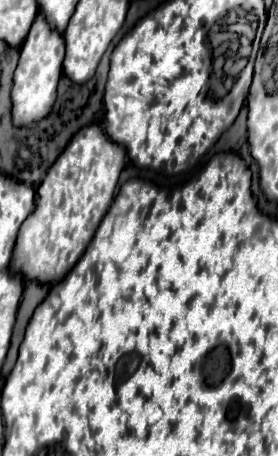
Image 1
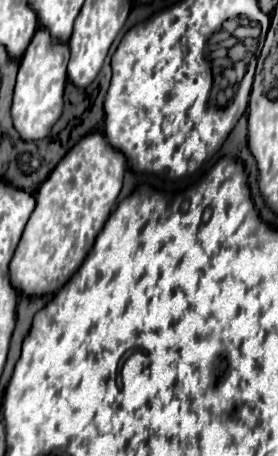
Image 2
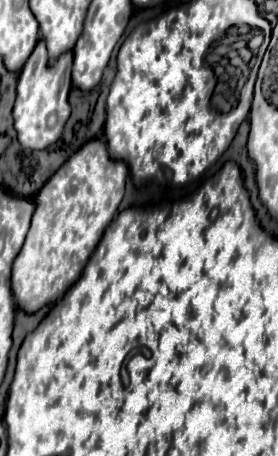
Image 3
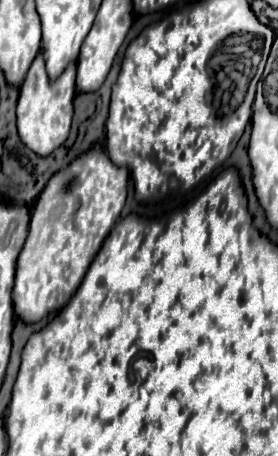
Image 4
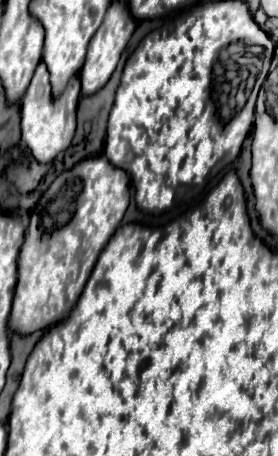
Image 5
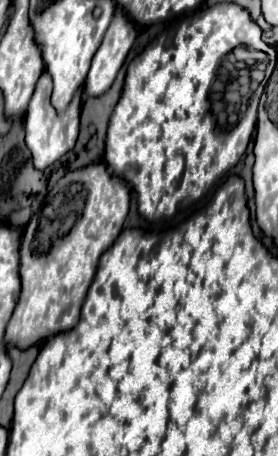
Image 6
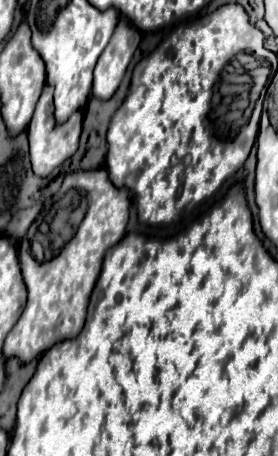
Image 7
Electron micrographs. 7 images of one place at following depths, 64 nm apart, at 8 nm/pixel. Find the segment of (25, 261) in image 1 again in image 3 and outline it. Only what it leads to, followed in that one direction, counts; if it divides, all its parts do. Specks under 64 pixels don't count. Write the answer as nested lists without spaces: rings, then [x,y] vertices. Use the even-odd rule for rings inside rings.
[[[100,138],[80,146],[36,194],[36,210],[20,254],[12,264],[12,292],[26,312],[54,304],[76,282],[90,254],[114,218],[124,196],[128,166],[112,160]]]

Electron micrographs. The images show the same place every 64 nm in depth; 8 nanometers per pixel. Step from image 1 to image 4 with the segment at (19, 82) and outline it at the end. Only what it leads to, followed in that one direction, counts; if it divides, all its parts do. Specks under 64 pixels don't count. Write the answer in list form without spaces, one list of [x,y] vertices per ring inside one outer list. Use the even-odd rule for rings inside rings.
[[[38,52],[34,62],[30,64],[28,76],[20,86],[20,98],[16,106],[18,134],[20,140],[40,156],[48,156],[68,138],[72,122],[72,98],[76,94],[74,78],[76,78],[76,66],[68,64],[68,68],[64,68],[64,72],[56,80],[50,80],[50,76],[44,70],[44,56],[42,52]]]

